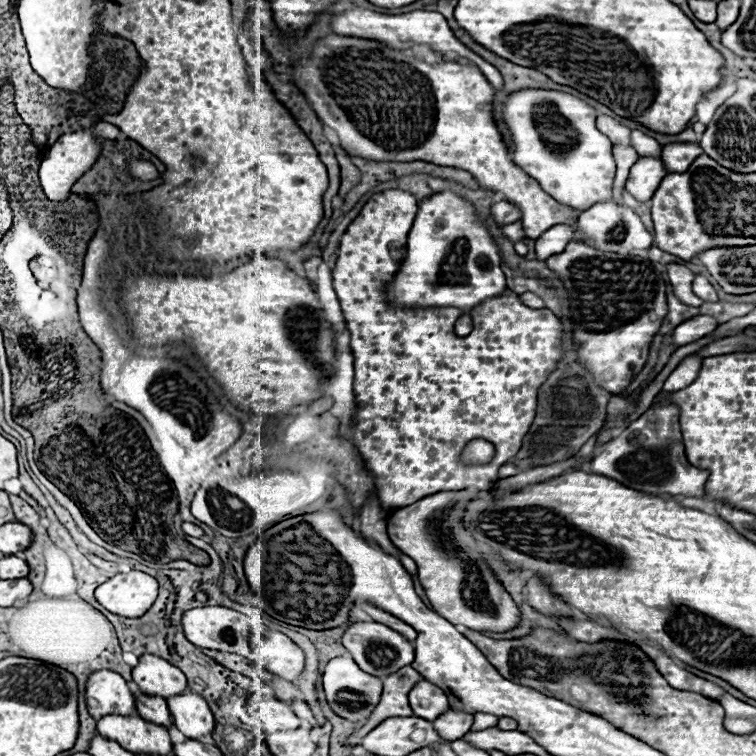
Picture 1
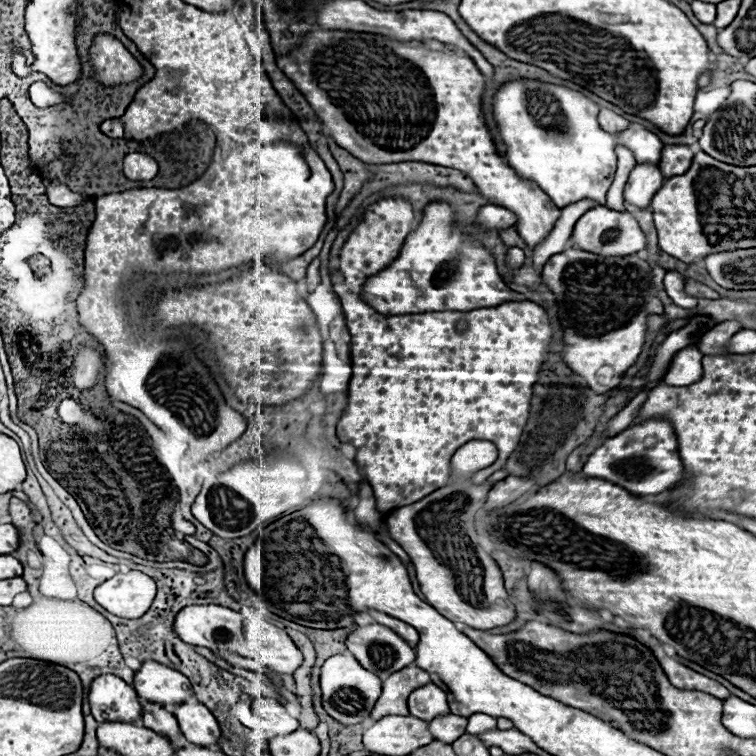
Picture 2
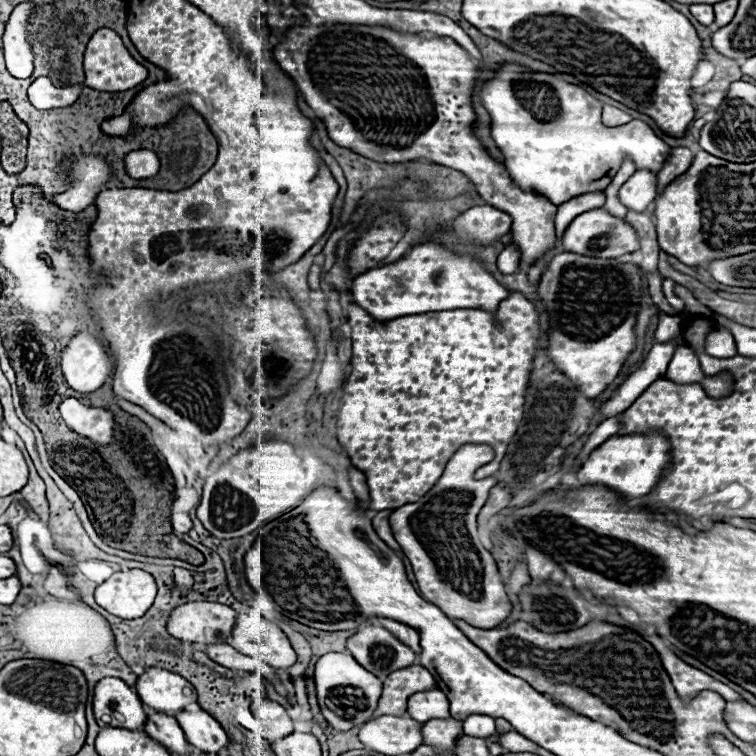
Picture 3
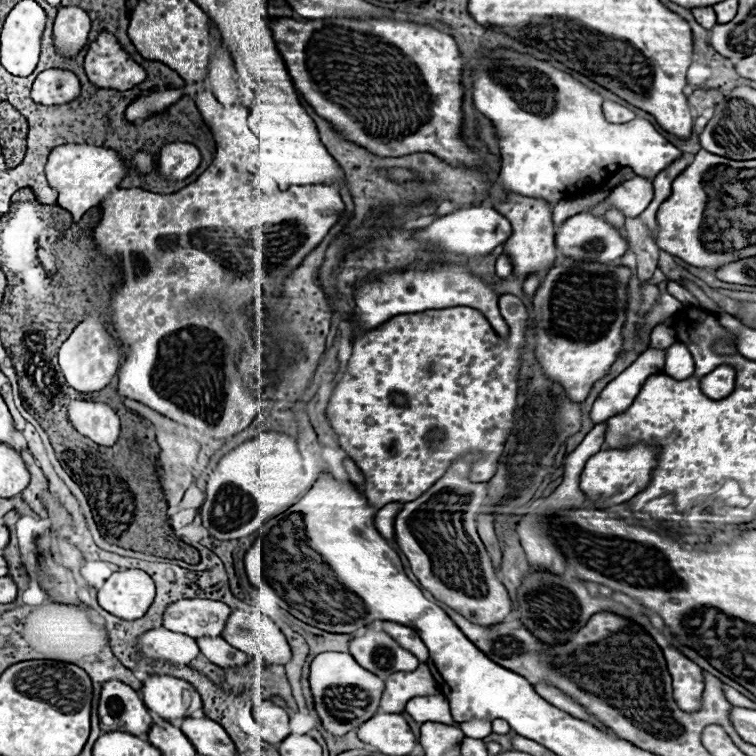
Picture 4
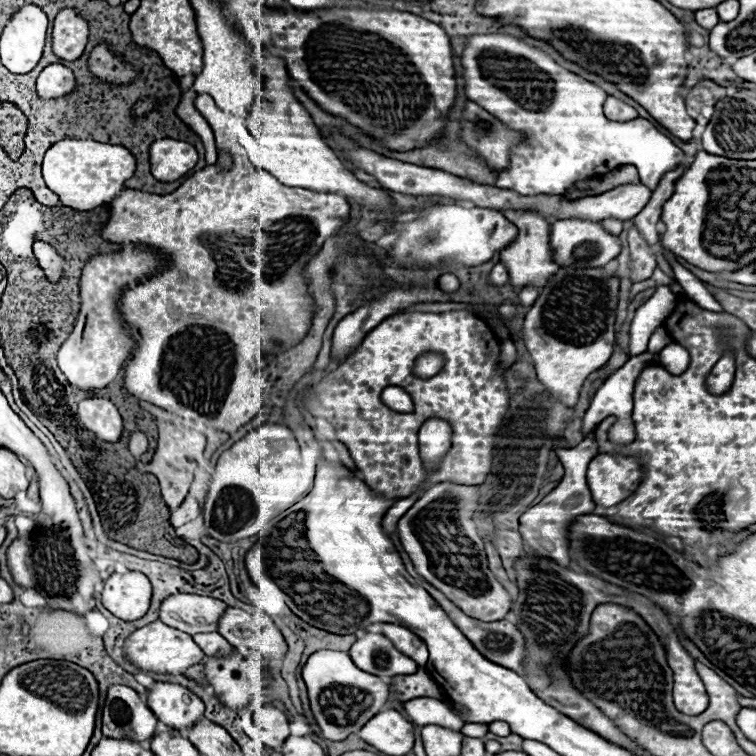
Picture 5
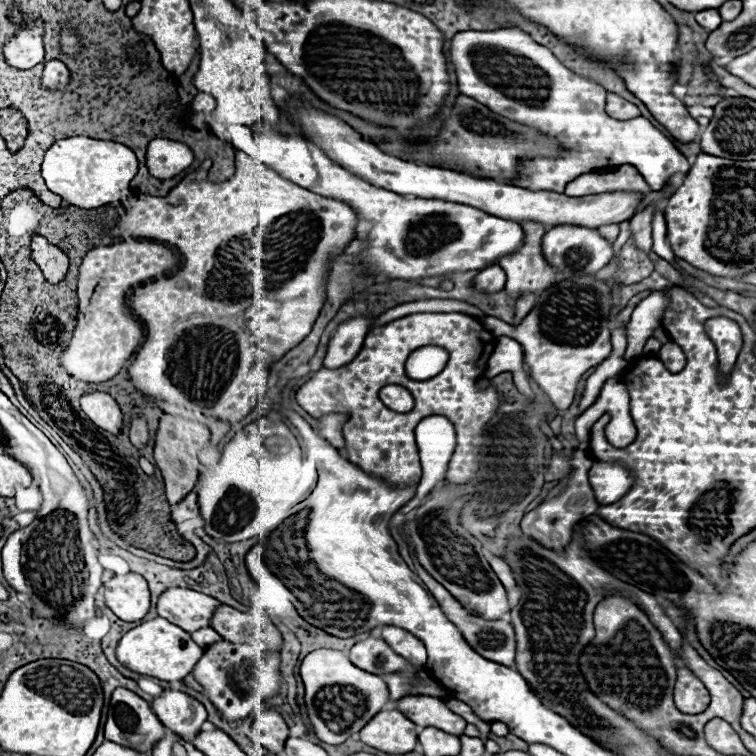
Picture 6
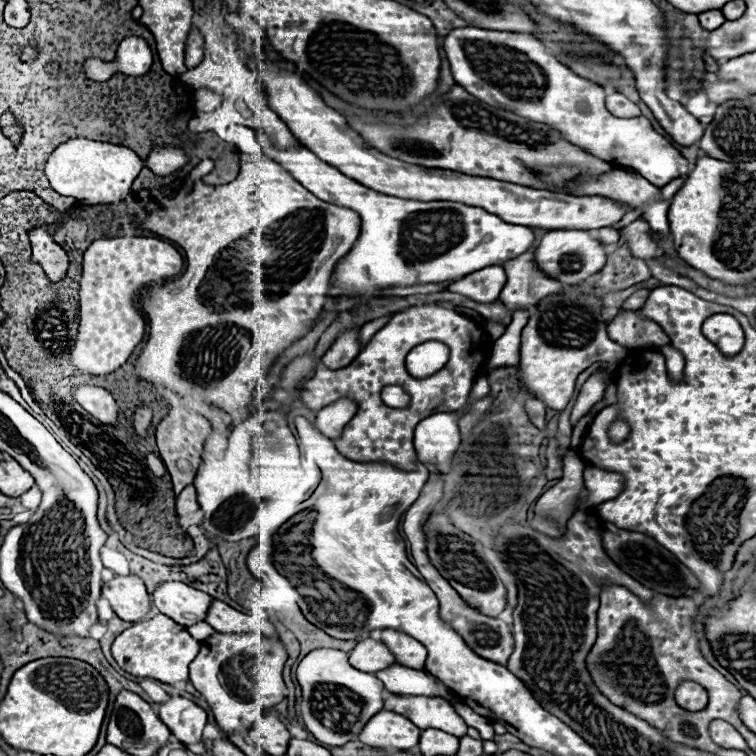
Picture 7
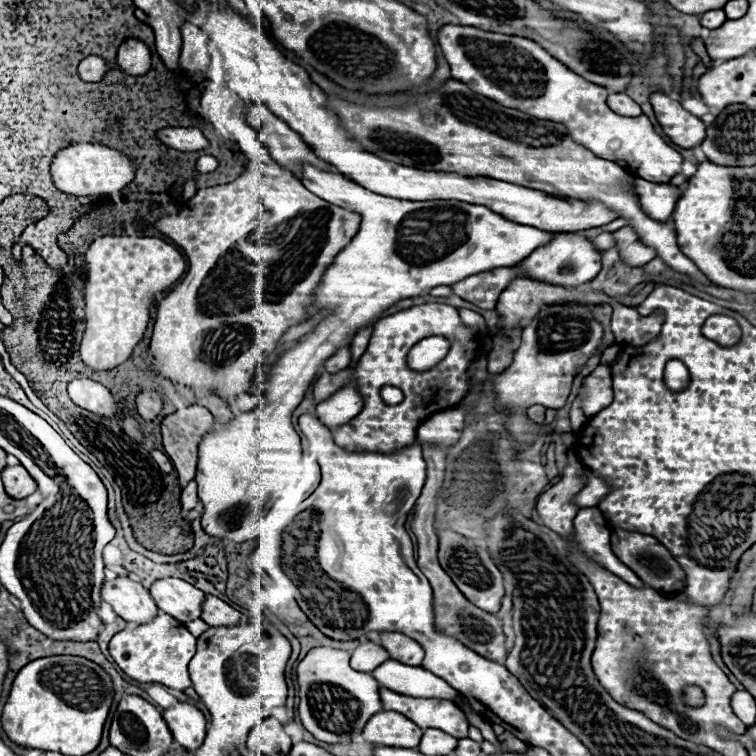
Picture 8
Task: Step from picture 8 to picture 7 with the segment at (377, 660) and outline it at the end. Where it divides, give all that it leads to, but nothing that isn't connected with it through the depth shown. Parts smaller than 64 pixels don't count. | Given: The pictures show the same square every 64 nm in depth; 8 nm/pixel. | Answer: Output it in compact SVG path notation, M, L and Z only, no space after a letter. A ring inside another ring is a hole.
M366 638L366 640L358 642L356 648L350 652L350 662L352 662L352 666L356 666L358 670L376 674L376 672L386 670L386 668L390 668L392 664L396 664L396 658L394 658L394 654L388 650L386 644L376 642L376 640L372 640L372 638Z

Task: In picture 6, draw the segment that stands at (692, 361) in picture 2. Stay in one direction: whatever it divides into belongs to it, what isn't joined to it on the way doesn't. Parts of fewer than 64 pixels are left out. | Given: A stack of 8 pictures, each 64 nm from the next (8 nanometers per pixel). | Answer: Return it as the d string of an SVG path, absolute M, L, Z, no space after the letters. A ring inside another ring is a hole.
M668 342L660 348L658 352L658 358L664 362L664 366L670 370L670 372L680 372L684 366L686 366L686 356L682 354L682 348L676 346L674 342Z

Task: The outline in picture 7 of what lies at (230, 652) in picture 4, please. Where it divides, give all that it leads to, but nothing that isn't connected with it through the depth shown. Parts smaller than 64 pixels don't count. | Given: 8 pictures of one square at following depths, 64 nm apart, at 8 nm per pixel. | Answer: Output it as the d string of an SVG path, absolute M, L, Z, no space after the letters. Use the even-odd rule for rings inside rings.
M200 622L200 624L192 626L192 628L188 628L188 632L190 632L192 638L196 638L198 642L204 642L204 640L208 640L208 638L214 634L212 626L208 626L206 622Z

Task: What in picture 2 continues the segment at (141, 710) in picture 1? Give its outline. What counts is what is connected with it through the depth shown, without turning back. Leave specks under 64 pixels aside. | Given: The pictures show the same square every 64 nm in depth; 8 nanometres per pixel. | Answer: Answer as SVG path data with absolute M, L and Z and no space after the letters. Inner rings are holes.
M138 698L140 706L142 706L142 724L164 734L168 740L174 740L176 736L180 736L180 728L176 724L176 718L160 704L148 702L144 698Z

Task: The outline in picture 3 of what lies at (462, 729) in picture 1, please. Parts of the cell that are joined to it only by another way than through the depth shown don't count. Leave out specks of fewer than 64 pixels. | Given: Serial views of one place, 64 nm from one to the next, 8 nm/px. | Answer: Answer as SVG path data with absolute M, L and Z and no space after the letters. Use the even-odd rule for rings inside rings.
M446 718L446 720L428 720L422 726L424 744L438 746L442 750L448 750L456 744L456 738L460 738L462 732L462 720Z

